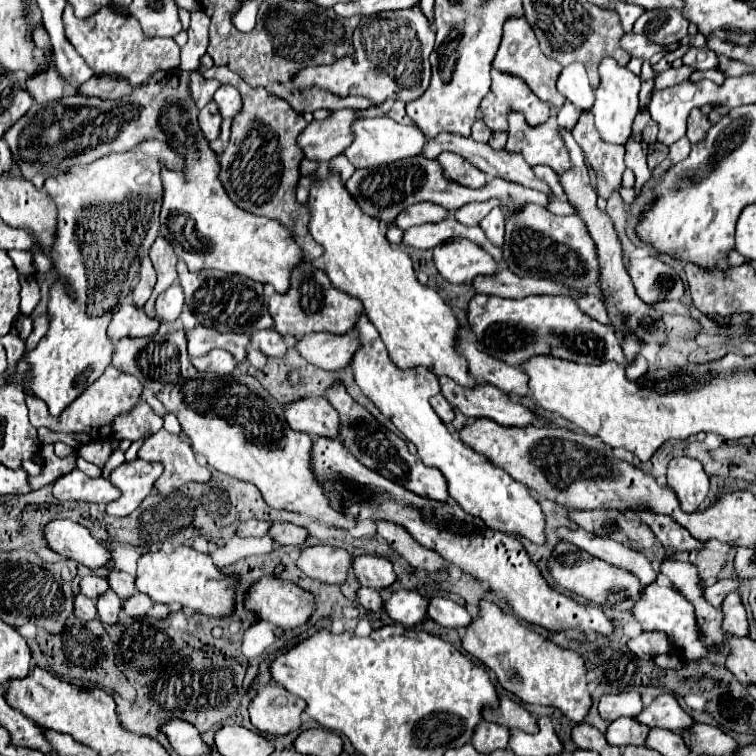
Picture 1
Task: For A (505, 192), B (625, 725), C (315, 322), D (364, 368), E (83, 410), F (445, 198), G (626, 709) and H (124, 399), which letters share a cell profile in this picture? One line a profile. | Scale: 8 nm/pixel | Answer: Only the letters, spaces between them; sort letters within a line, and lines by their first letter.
A F
B
C
D
E H
G

